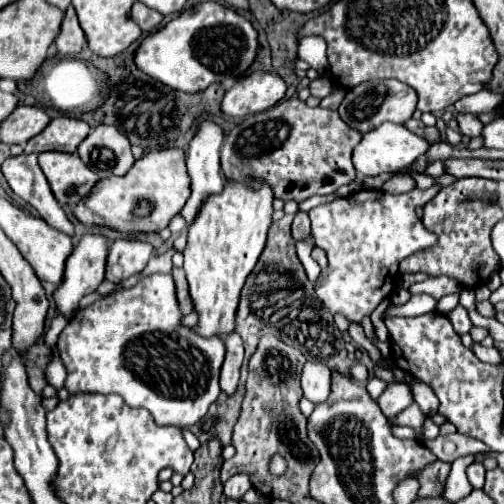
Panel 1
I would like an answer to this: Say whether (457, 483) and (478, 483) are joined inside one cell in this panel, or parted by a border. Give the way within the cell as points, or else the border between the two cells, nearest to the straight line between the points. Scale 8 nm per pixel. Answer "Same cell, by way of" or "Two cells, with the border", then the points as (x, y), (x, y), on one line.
Two cells, with the border (473, 488), (472, 485), (470, 485), (470, 482), (468, 481), (466, 471), (467, 468), (475, 460)

